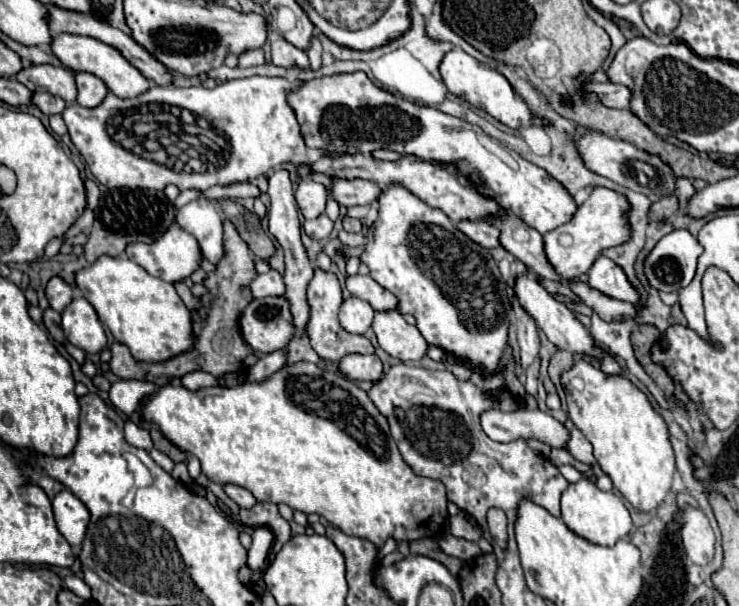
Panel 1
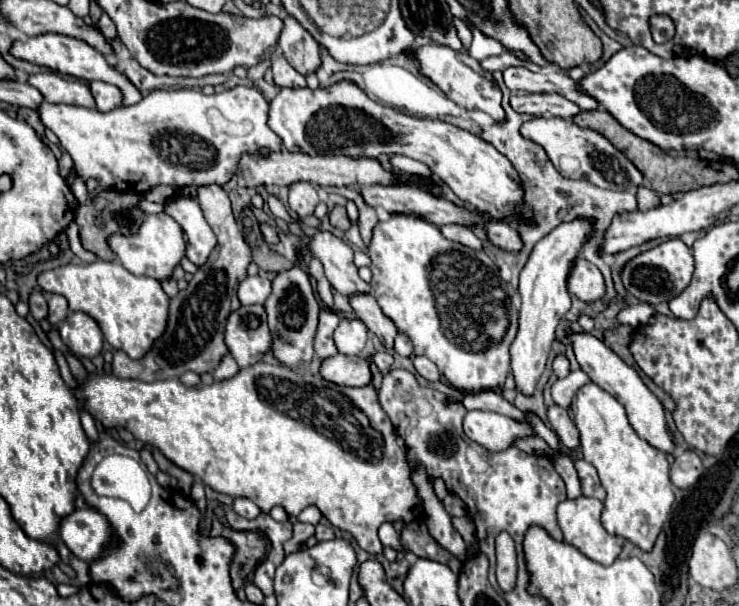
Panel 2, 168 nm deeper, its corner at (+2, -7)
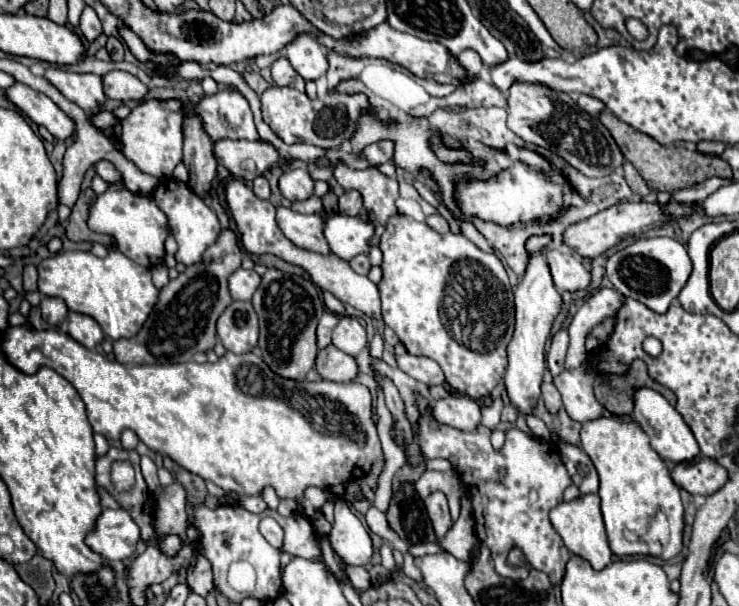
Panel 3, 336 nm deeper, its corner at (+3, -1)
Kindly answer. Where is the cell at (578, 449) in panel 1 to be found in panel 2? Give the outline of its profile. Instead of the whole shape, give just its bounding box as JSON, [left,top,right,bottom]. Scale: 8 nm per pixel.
[547,406,579,452]

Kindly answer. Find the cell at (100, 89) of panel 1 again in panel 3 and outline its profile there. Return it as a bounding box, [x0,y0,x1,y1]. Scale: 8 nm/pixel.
[104,70,148,102]

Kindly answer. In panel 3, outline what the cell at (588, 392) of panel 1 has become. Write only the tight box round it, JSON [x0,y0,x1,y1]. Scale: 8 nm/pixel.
[582,416,684,558]

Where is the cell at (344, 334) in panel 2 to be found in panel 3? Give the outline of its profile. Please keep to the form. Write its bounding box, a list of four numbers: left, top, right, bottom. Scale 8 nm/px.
[332,316,366,356]

